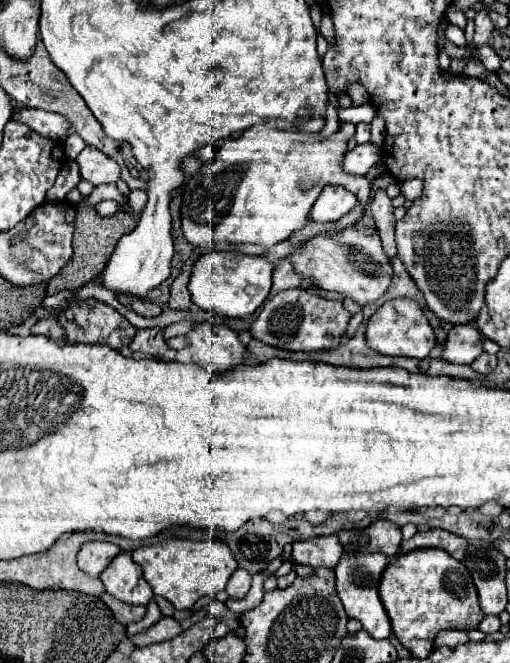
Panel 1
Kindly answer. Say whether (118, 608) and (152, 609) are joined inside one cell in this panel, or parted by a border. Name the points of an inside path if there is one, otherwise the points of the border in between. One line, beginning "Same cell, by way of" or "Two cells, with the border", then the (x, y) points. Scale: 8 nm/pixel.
Two cells, with the border (126, 625), (140, 621), (144, 617), (144, 614), (146, 613), (146, 607)

